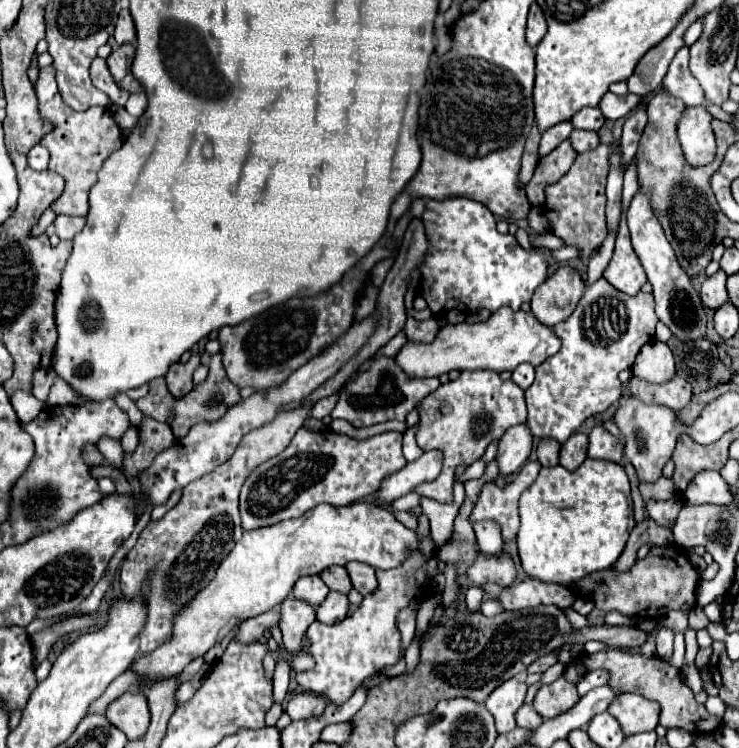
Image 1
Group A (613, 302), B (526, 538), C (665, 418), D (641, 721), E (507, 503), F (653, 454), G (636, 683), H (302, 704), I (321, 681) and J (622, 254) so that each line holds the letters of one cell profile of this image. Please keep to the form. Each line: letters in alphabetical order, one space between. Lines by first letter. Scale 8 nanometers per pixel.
A
B
C F
D
E
G
H
I
J

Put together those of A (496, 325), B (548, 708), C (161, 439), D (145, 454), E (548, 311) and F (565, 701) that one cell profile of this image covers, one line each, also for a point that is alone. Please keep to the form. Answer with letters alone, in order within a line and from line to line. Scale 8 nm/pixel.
A
B F
C D
E

